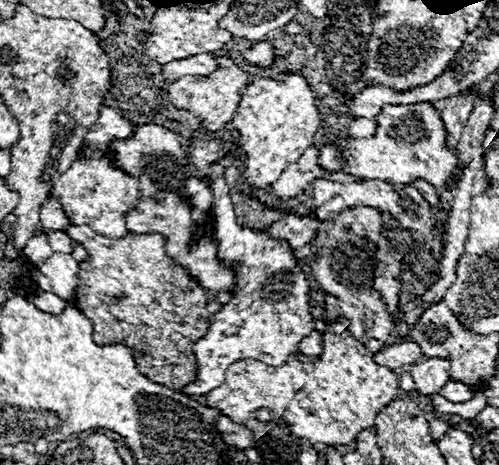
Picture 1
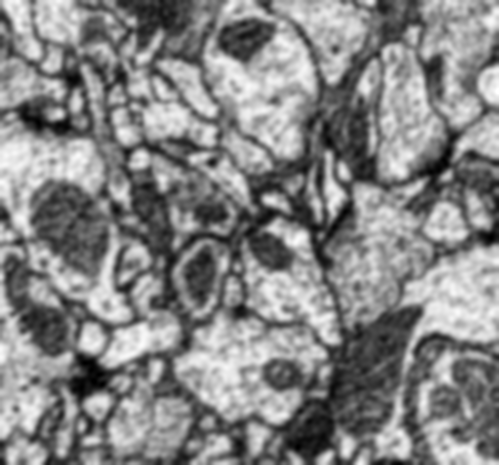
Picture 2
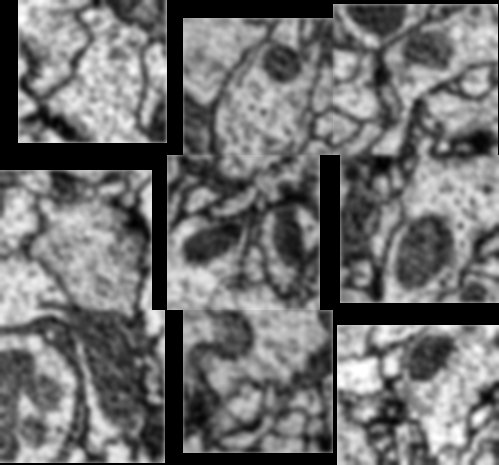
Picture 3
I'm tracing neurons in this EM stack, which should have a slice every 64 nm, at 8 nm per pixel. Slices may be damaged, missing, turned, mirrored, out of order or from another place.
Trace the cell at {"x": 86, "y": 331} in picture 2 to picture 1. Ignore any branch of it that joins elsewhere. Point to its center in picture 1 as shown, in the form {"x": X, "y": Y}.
{"x": 454, "y": 390}

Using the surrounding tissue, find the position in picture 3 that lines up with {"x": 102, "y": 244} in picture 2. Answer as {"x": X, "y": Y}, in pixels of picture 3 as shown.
{"x": 397, "y": 268}

